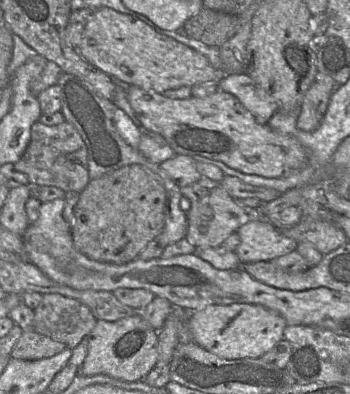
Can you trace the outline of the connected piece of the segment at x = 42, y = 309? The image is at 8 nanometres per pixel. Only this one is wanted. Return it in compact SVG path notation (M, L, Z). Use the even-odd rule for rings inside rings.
M46 293L34 310L33 330L72 349L88 336L96 321L91 310L77 299Z

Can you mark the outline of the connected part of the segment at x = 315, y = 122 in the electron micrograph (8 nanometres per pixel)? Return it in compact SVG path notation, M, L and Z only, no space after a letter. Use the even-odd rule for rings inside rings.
M314 82L301 100L297 128L308 132L317 129L327 111L329 100L329 94L319 83Z

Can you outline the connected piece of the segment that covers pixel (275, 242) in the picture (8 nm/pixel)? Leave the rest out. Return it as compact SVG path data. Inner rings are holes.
M253 221L237 231L240 244L235 250L241 264L271 261L296 250L297 242L284 236L267 221Z

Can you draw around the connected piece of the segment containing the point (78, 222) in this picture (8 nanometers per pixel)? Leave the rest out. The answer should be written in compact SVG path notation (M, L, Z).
M140 164L127 165L90 180L74 207L70 228L74 246L99 262L118 265L131 262L163 232L165 203L166 189L159 177Z

